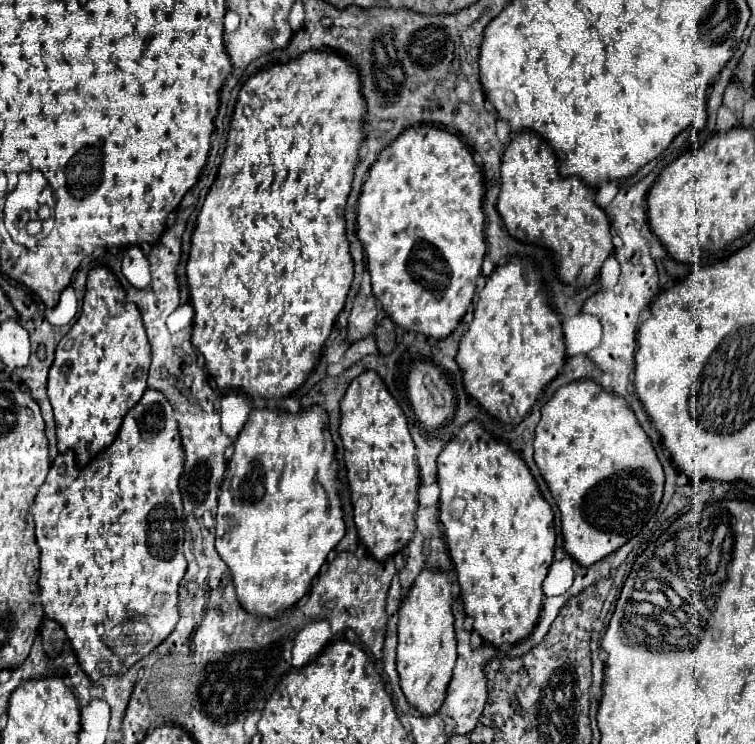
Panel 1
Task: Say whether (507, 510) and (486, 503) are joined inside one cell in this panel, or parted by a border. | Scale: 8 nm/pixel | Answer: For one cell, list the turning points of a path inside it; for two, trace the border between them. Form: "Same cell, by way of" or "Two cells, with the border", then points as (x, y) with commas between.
Same cell, by way of (497, 508)

